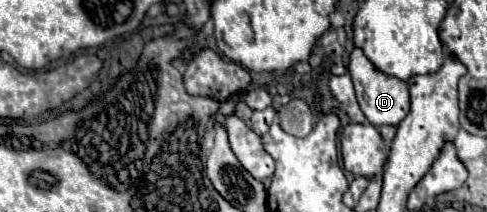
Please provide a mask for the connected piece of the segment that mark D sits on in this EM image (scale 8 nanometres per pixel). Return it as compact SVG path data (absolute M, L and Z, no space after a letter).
M353 49L353 53L351 53L349 75L351 75L353 85L355 85L357 101L359 101L361 109L363 109L363 113L369 119L371 125L375 125L375 127L399 125L399 121L403 121L403 117L407 117L407 113L409 113L409 89L407 89L407 83L377 71L371 65L371 61L361 53L361 49Z

